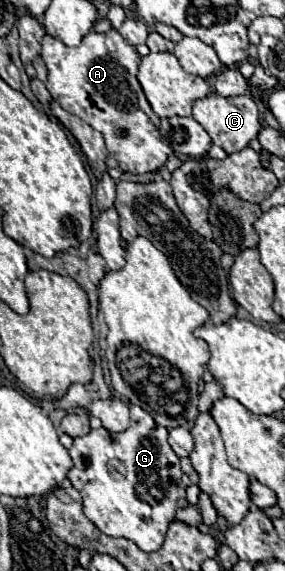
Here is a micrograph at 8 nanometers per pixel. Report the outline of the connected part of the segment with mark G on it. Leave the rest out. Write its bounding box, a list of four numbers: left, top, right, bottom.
[68,407,186,553]

